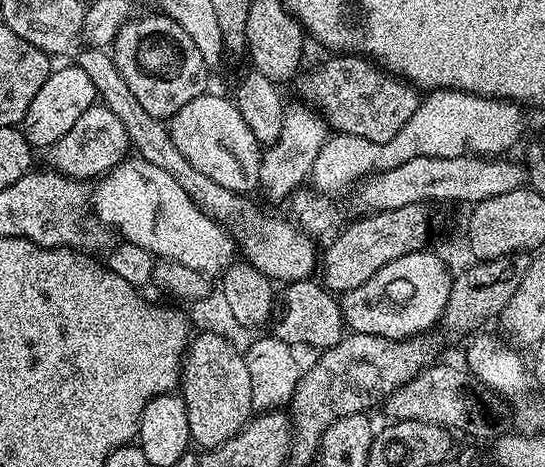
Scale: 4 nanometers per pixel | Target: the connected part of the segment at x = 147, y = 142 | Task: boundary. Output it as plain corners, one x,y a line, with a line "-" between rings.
97,48
87,49
82,68
90,80
93,81
95,90
101,103
106,105
119,120
126,126
129,132
131,147
141,158
145,158
150,164
158,164
158,168
166,168
182,188
198,204
200,209
215,218
221,226
227,228
233,239
244,249
243,257
258,272
271,278
273,283
287,284
289,282
303,282
311,279
312,274
318,270
318,246
316,246
307,233
301,232
291,221
283,222
280,218
267,218
254,203
251,197
232,193
230,188
224,188
198,172
190,160
179,154
178,148
172,143
169,127
163,121
154,117
153,111
144,102
137,100
126,82
124,82
111,53

